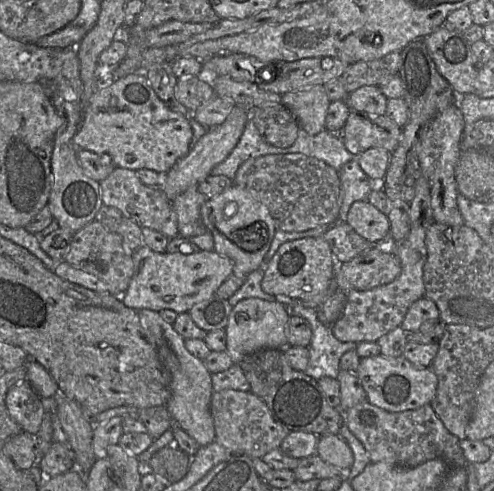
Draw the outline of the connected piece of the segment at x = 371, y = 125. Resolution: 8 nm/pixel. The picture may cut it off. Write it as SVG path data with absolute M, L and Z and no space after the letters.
M351 110L339 133L346 149L357 156L369 148L393 152L399 145L402 128L385 115Z

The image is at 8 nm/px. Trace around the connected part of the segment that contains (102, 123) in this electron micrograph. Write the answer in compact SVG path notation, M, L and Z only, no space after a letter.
M132 74L103 83L85 105L82 122L73 137L73 144L77 150L89 151L100 157L107 157L114 168L135 172L148 169L165 175L187 154L193 144L190 115L176 112L160 100L147 85L143 74Z

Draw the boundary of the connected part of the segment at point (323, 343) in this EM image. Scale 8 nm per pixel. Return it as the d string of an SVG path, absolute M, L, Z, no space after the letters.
M292 298L281 300L291 315L306 319L312 330L312 338L308 346L309 363L303 372L316 381L322 377L337 379L342 355L355 349L358 343L341 342L336 339L331 328L319 320L315 309L305 307Z

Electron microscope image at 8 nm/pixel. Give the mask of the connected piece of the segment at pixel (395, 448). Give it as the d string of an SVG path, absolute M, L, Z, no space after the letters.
M365 400L343 412L343 418L344 424L363 444L374 463L413 468L441 458L454 467L466 467L468 464L460 439L446 429L430 403L414 410L389 412Z

